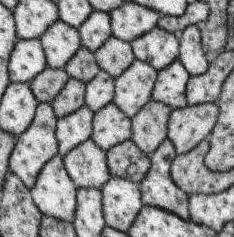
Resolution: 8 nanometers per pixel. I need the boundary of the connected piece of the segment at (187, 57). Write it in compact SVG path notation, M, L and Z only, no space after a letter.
M188 25L177 35L179 42L179 55L177 59L182 63L189 75L202 74L209 63L202 50L199 25Z

